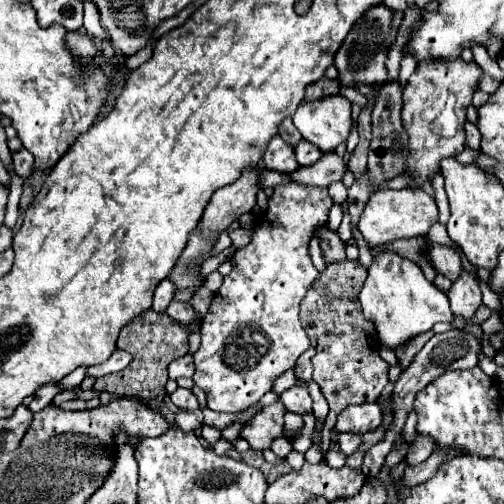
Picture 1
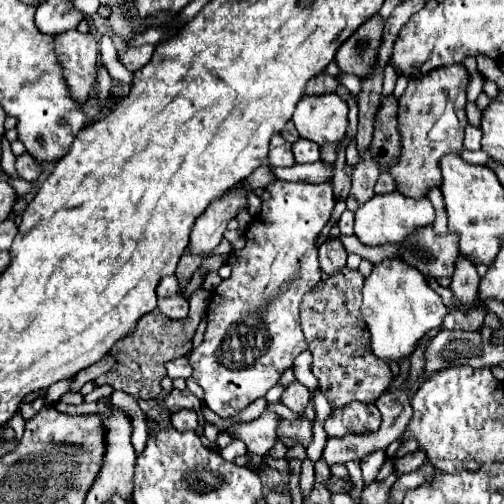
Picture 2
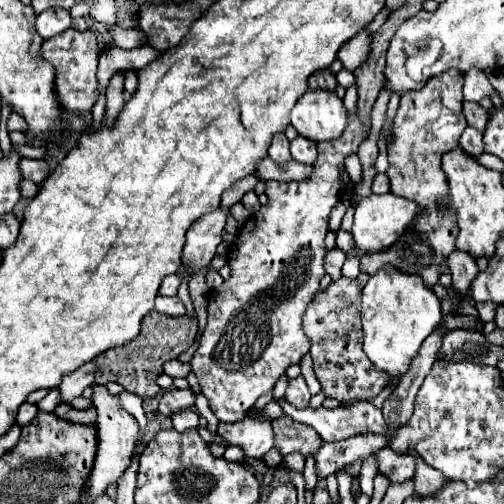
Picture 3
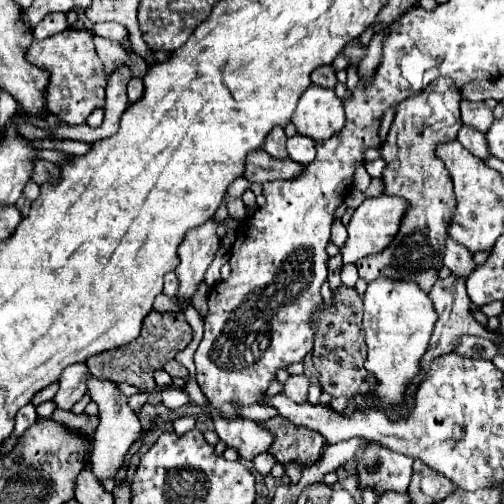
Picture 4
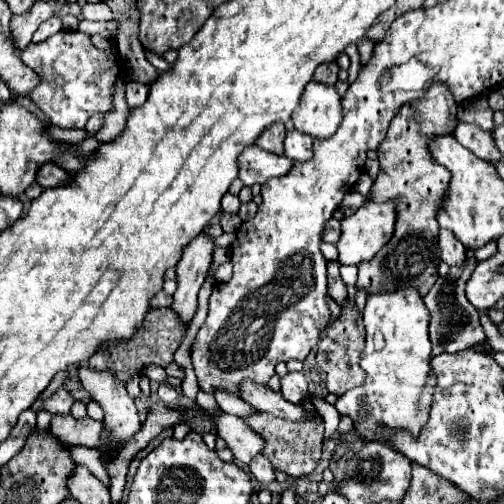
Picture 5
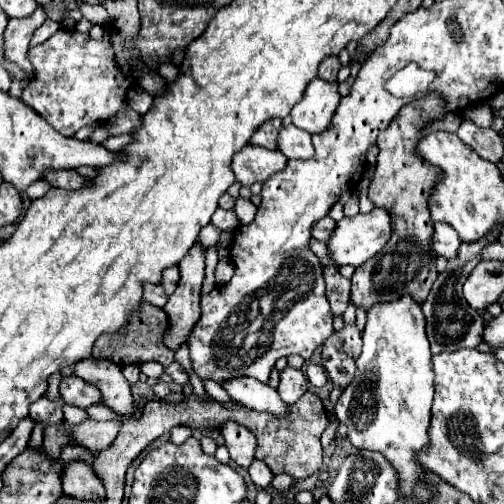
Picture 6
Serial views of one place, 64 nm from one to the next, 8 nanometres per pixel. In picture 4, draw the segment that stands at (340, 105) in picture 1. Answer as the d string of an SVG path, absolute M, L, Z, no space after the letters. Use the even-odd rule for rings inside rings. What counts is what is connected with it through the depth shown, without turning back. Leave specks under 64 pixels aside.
M310 84L300 96L298 108L292 114L296 132L312 140L328 140L344 128L342 100L330 88L318 88Z

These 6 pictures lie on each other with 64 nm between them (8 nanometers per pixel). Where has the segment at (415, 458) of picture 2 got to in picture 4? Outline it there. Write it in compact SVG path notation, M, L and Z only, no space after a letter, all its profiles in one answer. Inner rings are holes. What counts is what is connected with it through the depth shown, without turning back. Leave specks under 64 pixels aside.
M370 442L356 458L358 488L372 488L374 494L406 492L412 478L412 460L396 454L378 442Z

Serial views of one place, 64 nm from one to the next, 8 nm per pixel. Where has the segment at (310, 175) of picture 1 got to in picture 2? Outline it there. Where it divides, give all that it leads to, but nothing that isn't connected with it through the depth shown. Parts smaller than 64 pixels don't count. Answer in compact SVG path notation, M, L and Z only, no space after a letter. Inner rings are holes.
M322 162L294 164L292 168L270 168L270 172L272 176L276 176L276 180L286 182L320 182L334 176L334 168Z

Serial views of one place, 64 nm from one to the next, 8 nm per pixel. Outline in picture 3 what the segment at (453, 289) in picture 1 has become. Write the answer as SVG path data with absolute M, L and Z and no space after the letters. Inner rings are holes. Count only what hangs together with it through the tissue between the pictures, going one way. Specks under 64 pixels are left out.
M454 250L452 256L448 256L448 268L450 268L450 274L452 274L452 286L458 292L466 294L468 288L470 288L470 282L474 280L474 276L478 272L474 258L468 256L468 252Z

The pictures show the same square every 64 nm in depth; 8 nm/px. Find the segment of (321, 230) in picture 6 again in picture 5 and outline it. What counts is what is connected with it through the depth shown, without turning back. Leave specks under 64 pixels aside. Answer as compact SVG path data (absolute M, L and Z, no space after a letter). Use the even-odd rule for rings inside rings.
M332 218L324 228L324 242L334 244L334 242L338 242L336 238L340 238L340 222L336 218Z

